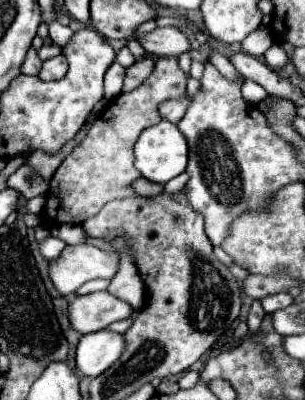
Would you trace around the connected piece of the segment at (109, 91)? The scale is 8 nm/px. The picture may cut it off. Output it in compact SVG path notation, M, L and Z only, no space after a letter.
M115 60L105 72L105 100L113 100L115 96L119 96L123 86L123 76L125 68Z

